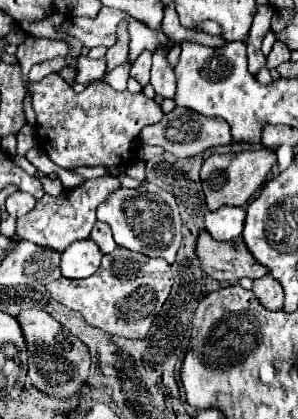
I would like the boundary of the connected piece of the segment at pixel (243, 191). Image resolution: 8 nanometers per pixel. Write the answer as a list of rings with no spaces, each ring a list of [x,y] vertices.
[[[256,148],[244,152],[228,152],[228,154],[214,154],[204,160],[200,178],[202,190],[206,194],[206,204],[210,210],[220,206],[244,206],[266,182],[272,166],[276,164],[276,152],[270,148]]]

